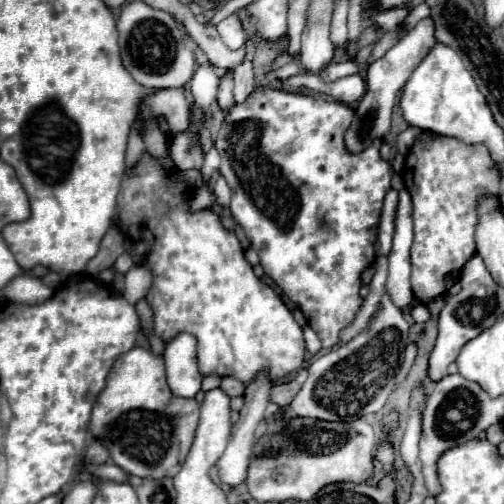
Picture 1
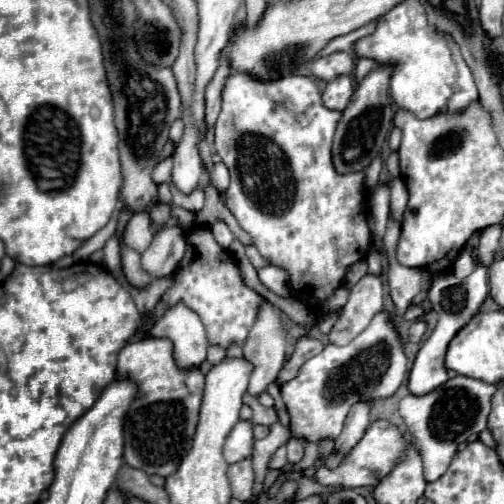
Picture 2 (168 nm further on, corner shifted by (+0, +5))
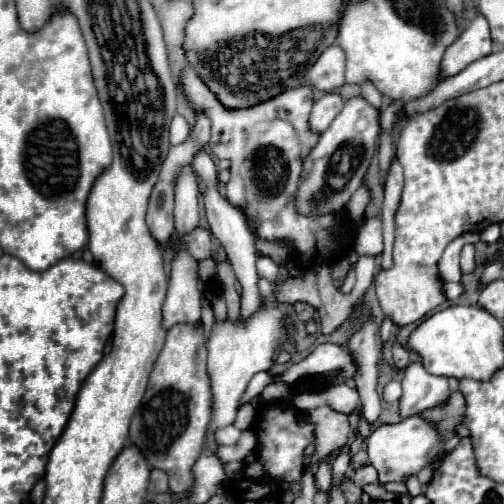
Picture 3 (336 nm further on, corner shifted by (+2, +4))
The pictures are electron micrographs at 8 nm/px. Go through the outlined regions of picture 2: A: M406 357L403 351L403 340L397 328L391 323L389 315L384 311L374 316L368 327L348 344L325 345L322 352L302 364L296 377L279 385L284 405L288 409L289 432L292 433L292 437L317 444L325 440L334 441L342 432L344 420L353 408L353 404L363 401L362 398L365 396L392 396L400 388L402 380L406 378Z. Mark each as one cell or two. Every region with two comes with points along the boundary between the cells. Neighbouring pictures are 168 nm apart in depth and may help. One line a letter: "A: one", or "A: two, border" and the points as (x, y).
A: one

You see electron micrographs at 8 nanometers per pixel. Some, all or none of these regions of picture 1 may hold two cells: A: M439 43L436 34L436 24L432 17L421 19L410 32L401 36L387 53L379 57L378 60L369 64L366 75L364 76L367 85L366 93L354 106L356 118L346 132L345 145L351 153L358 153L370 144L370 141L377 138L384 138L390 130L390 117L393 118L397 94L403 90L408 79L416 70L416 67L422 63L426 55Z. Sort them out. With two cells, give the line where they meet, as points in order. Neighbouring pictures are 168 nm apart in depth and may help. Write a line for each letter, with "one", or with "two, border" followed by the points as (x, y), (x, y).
A: one

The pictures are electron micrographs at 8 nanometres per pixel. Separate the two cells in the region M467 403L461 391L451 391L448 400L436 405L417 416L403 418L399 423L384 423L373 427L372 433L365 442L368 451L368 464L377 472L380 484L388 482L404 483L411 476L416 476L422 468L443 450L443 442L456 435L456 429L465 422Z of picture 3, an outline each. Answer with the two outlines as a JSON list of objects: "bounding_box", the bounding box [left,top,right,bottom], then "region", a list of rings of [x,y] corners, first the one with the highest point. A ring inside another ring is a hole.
[{"bounding_box":[417,390,466,442],"region":[[[459,390],[451,391],[448,400],[443,404],[425,409],[424,412],[417,413],[417,416],[432,423],[444,442],[456,435],[456,429],[465,422],[466,407],[463,393]]]},{"bounding_box":[365,416,443,485],"region":[[[419,416],[403,418],[399,423],[384,423],[373,427],[372,433],[365,440],[365,450],[368,451],[367,465],[374,467],[377,479],[382,485],[390,481],[404,483],[429,465],[443,450],[443,441],[434,425]]]}]

